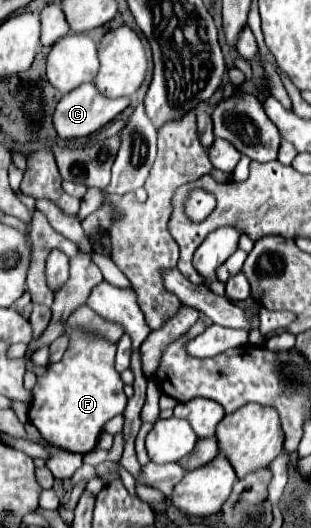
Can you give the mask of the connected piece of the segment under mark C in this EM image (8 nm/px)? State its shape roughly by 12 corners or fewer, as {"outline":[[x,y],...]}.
{"outline":[[93,83],[61,97],[53,127],[61,139],[89,137],[129,105]]}

